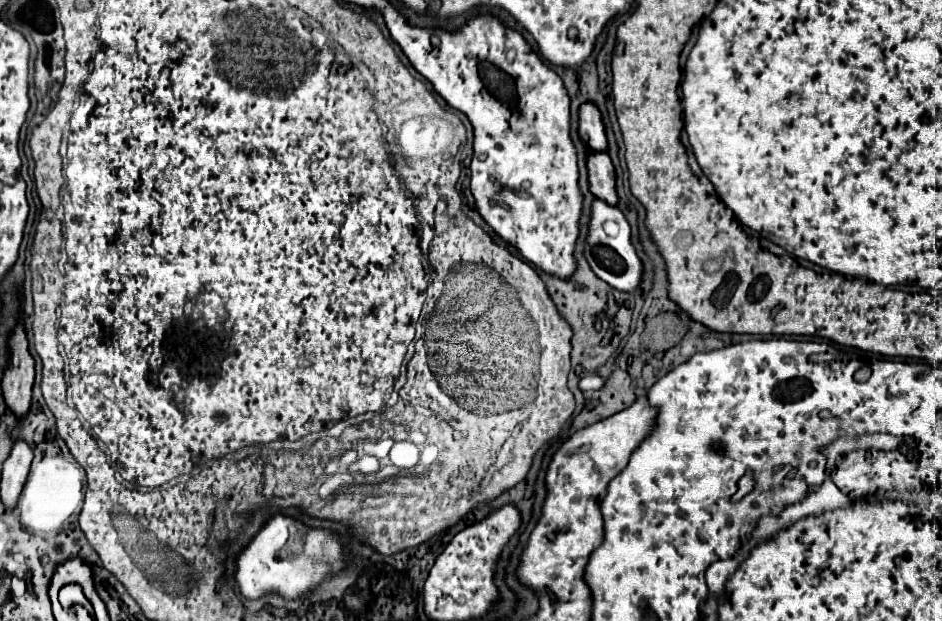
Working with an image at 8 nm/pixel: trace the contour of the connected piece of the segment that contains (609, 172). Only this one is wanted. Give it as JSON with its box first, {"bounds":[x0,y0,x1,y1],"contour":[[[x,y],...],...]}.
{"bounds":[587,152,619,206],"contour":[[[589,152],[587,168],[589,168],[591,192],[599,200],[603,200],[611,206],[617,206],[619,194],[617,194],[617,186],[615,186],[615,168],[613,168],[609,154],[607,152],[599,152],[599,154]]]}

